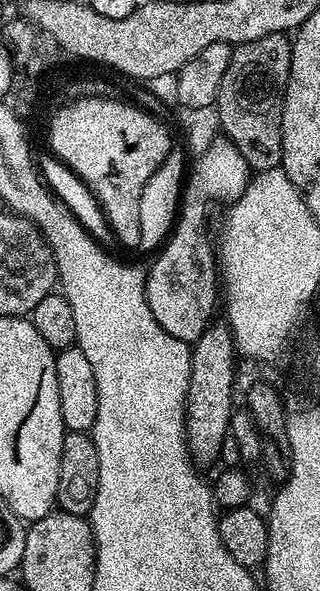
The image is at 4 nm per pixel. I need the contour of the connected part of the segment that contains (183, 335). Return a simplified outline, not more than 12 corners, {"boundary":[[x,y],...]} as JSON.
{"boundary":[[227,140],[193,160],[144,292],[195,343],[218,295],[206,203],[237,201],[248,162]]}

